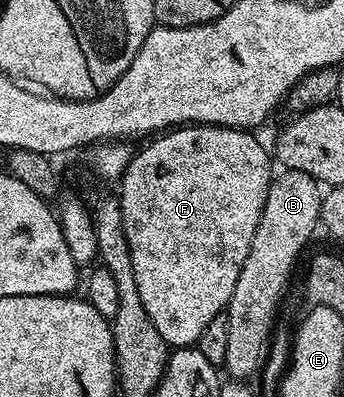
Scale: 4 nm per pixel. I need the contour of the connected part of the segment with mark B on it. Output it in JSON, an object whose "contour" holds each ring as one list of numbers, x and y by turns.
{"contour":[[290,169,281,174,268,186,260,222,254,231,252,250,250,255,246,255,238,283,234,283,234,295,230,295,228,300,228,338,223,368,228,369,227,376,232,379,248,379,251,373,263,367,268,357,268,336,272,333,276,304,288,285,296,256,303,251,304,244,311,239,316,225,318,229,320,221,322,189,316,178,301,169]]}

